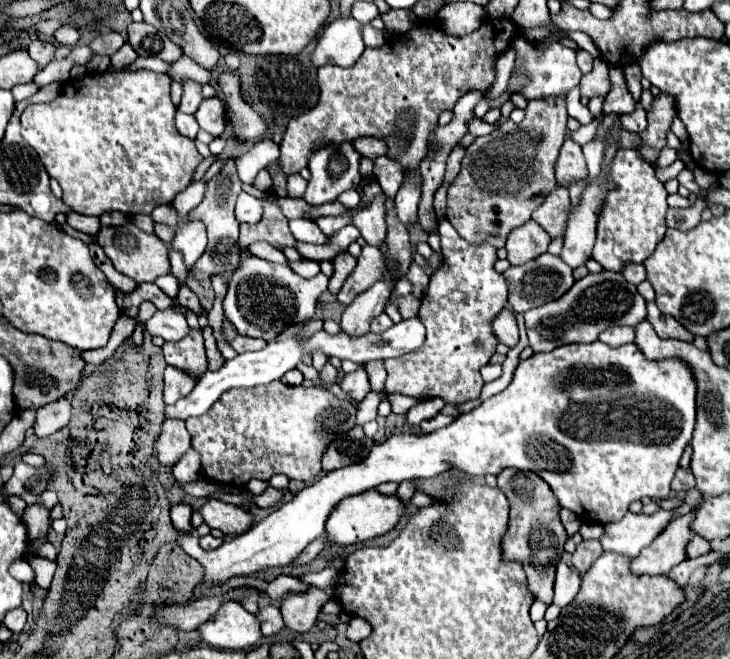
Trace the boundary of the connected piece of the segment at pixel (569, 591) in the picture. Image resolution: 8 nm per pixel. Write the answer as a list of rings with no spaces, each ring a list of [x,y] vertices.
[[[563,561],[557,565],[557,575],[555,575],[555,597],[553,597],[553,605],[557,607],[565,607],[567,603],[571,603],[579,591],[579,583],[581,577],[575,569],[567,567]]]

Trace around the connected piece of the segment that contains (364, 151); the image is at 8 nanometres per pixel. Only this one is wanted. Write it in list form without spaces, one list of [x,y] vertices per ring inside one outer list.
[[[369,137],[355,139],[353,141],[353,149],[361,157],[369,157],[369,159],[377,159],[377,157],[385,155],[385,143],[381,143],[381,139],[369,139]]]

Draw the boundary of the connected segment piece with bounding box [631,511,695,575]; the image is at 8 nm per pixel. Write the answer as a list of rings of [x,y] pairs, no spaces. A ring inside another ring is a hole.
[[[693,511],[687,515],[681,515],[669,523],[669,527],[649,545],[641,551],[637,559],[633,559],[631,567],[637,573],[647,575],[661,575],[669,573],[675,565],[687,559],[685,547],[693,539]]]

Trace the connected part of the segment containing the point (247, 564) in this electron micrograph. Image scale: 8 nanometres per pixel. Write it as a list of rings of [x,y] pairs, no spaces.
[[[601,341],[589,345],[569,343],[549,353],[535,353],[533,357],[519,361],[513,381],[505,391],[485,399],[477,409],[459,415],[449,427],[437,429],[429,435],[391,435],[385,443],[377,443],[365,461],[325,473],[317,483],[307,485],[267,519],[251,527],[247,533],[225,541],[219,549],[205,551],[199,545],[197,533],[181,533],[179,545],[203,567],[203,579],[193,589],[191,599],[201,599],[207,591],[223,585],[231,577],[251,575],[267,567],[291,565],[295,557],[299,557],[299,553],[325,531],[325,521],[341,499],[375,489],[387,481],[401,483],[405,479],[437,477],[445,473],[445,469],[457,469],[467,475],[499,475],[507,467],[533,471],[549,483],[551,491],[565,509],[579,515],[581,505],[593,521],[619,521],[627,513],[631,501],[639,501],[643,497],[659,501],[669,495],[669,485],[679,467],[683,449],[691,443],[695,425],[695,393],[695,371],[689,363],[677,357],[649,361],[635,343],[621,347],[609,347]]]

